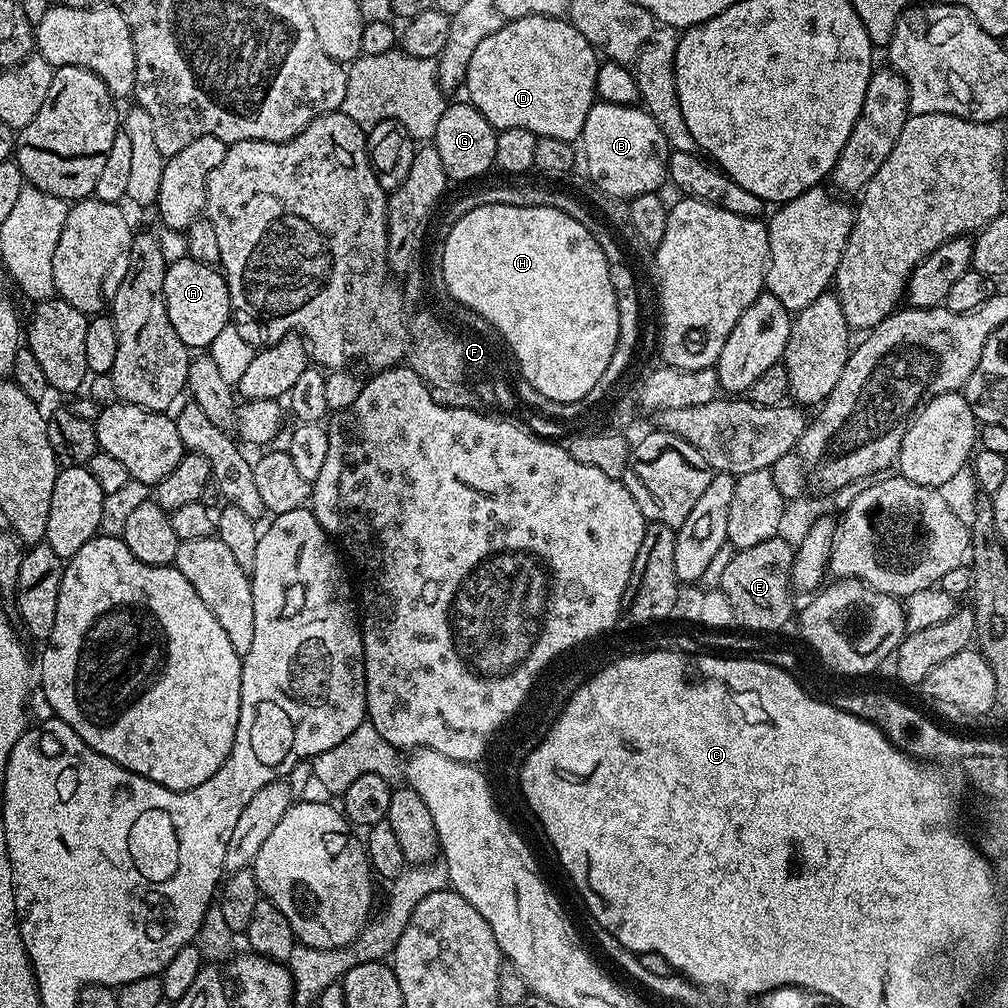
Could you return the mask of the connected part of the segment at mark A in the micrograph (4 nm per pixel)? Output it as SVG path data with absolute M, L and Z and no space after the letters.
M188 255L169 263L164 297L166 314L170 314L170 326L174 326L178 338L182 338L182 342L190 350L211 349L214 338L218 338L218 334L229 327L234 316L223 271L219 267L195 261Z

